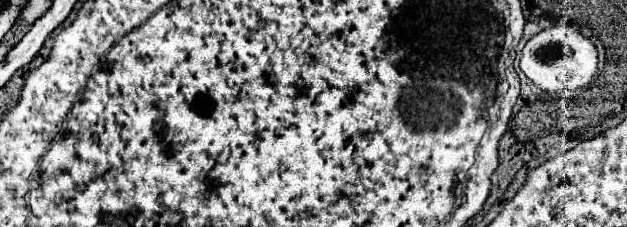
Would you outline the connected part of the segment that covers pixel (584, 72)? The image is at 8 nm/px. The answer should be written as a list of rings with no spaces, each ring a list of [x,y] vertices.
[[[559,23],[529,39],[525,49],[521,51],[519,67],[525,73],[525,77],[531,79],[545,93],[575,91],[593,81],[593,75],[597,71],[597,49],[587,37],[577,33],[571,25]]]

